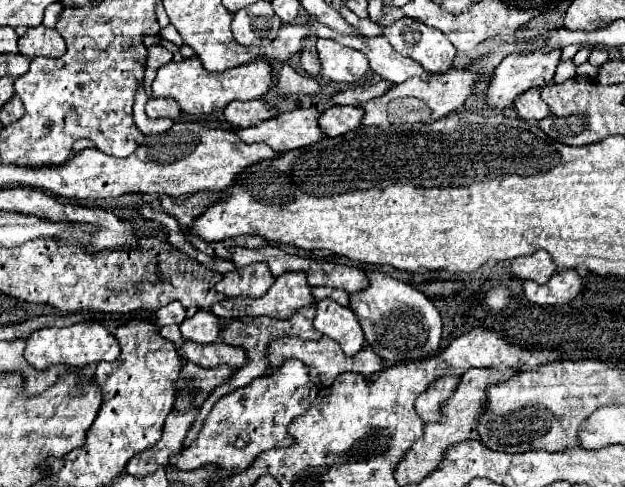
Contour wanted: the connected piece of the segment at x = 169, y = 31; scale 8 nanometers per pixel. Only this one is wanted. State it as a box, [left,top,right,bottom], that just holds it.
[159,23,183,47]

